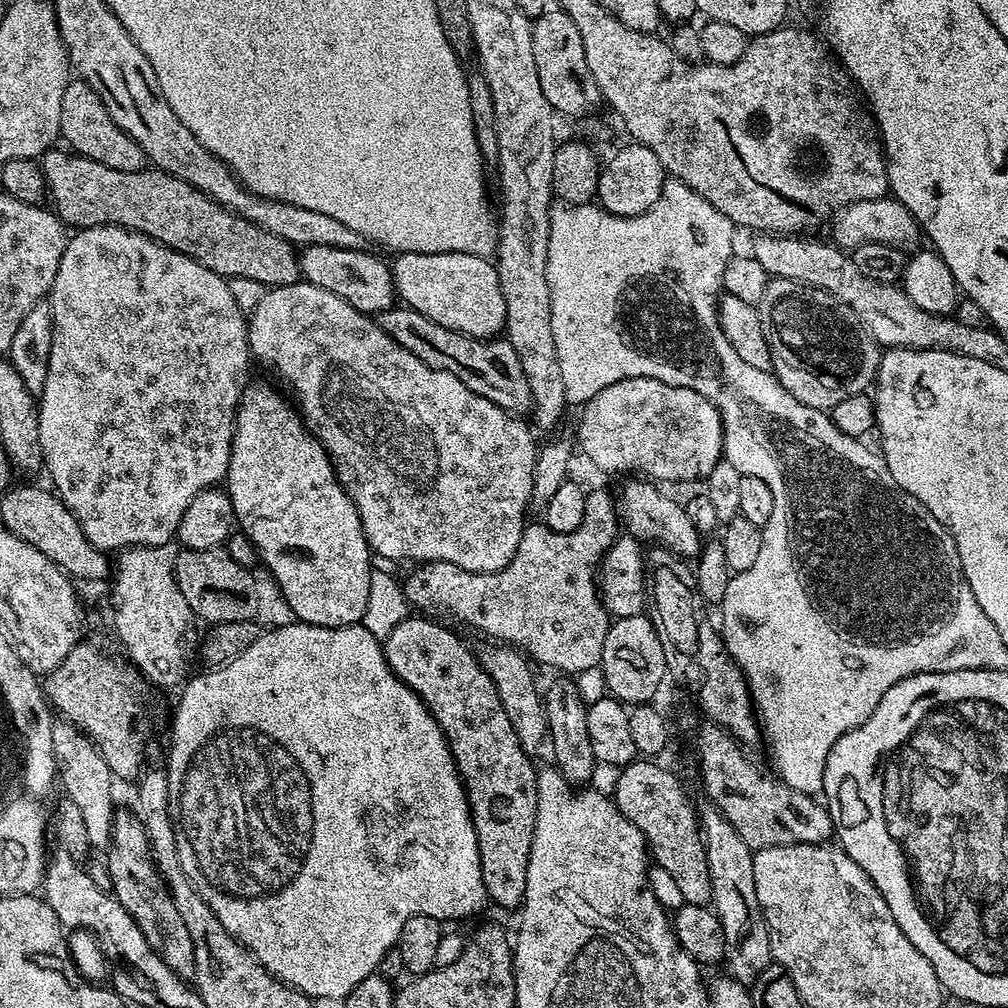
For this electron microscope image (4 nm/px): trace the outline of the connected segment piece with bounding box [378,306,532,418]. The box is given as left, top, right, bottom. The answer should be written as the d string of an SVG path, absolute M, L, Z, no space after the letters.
M394 306L379 313L378 323L382 331L402 346L402 350L410 350L410 354L426 362L426 366L454 374L454 378L458 378L458 382L466 382L474 394L494 402L517 418L531 413L530 382L522 370L522 362L518 362L518 354L514 354L514 346L510 346L506 338L479 340L461 332L446 330L446 326L430 322L430 318L407 306Z

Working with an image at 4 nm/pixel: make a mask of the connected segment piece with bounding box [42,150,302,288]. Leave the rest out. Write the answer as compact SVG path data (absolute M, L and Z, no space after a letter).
M49 150L44 153L42 167L44 181L48 183L47 199L50 204L52 200L51 207L65 225L79 230L113 224L119 228L129 228L132 232L141 232L143 236L149 236L151 240L165 244L170 250L194 258L194 262L206 266L206 270L214 270L214 274L228 280L246 278L268 288L301 283L300 257L293 244L262 230L262 226L242 218L238 213L223 208L194 186L182 182L182 178L174 178L169 172L162 172L155 166L145 166L137 172L110 170L110 166L102 166L102 162L77 156L71 151L56 151Z

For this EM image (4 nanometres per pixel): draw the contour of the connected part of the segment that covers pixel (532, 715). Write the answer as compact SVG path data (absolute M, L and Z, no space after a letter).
M499 642L488 647L492 648L484 648L478 652L480 664L494 682L502 708L506 710L506 714L518 734L518 742L522 746L522 750L533 761L554 761L554 742L548 729L544 696L541 689L540 692L536 689L536 680L532 677L533 665L530 663L529 657L525 653Z

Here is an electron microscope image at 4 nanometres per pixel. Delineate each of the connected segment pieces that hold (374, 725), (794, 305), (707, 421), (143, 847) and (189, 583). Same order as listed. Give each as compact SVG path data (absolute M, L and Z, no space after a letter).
M299 622L291 623L284 624L281 628L272 628L269 632L268 629L261 631L260 637L250 646L246 646L246 650L242 650L242 654L238 654L238 658L234 658L234 662L221 668L204 670L201 676L193 675L183 685L182 691L184 690L184 693L181 694L180 701L176 704L176 721L172 724L172 745L168 748L168 764L166 763L168 811L174 817L172 825L176 831L178 862L182 862L182 870L186 874L186 878L196 892L202 894L202 898L210 906L210 910L214 910L218 922L222 922L224 929L235 936L255 956L259 964L283 984L287 984L290 988L297 988L299 992L303 992L305 996L316 1002L319 1000L340 1002L350 994L350 990L354 990L354 986L358 986L358 982L362 982L362 978L373 975L379 969L380 963L384 961L386 950L397 947L402 934L402 926L406 926L406 922L410 918L429 916L438 921L444 919L463 921L464 916L474 915L483 904L486 904L488 895L482 882L478 838L472 825L472 811L468 808L468 794L464 791L464 782L460 779L460 771L456 769L452 751L448 748L448 743L438 726L438 722L430 714L426 705L421 702L420 695L414 690L410 690L410 686L406 686L406 682L399 680L394 674L394 670L390 670L384 657L381 641L376 640L374 634L370 634L370 630L364 628L363 623L351 624L345 628L327 628L326 626L314 626Z
M772 278L766 286L766 294L762 294L760 299L758 315L766 346L772 355L776 379L806 406L830 410L838 406L838 402L854 398L854 394L859 392L867 393L873 387L882 359L881 349L862 326L854 310L834 294L802 282Z
M650 378L623 379L599 391L583 405L581 412L577 445L607 474L634 470L633 473L656 482L702 480L723 459L724 425L720 412L708 399L688 387L670 386Z
M117 811L113 815L112 842L106 855L108 876L112 879L112 895L128 911L130 918L138 922L138 930L142 930L146 942L150 942L154 954L158 954L158 958L162 958L162 962L166 962L166 966L170 966L174 974L191 981L196 975L194 942L190 942L186 922L182 922L182 914L178 914L178 906L174 906L172 893L152 858L144 827L131 811Z
M223 547L210 550L184 548L177 556L176 580L183 597L189 602L195 615L209 625L222 622L246 622L256 620L260 608L260 592L249 569L242 567Z

